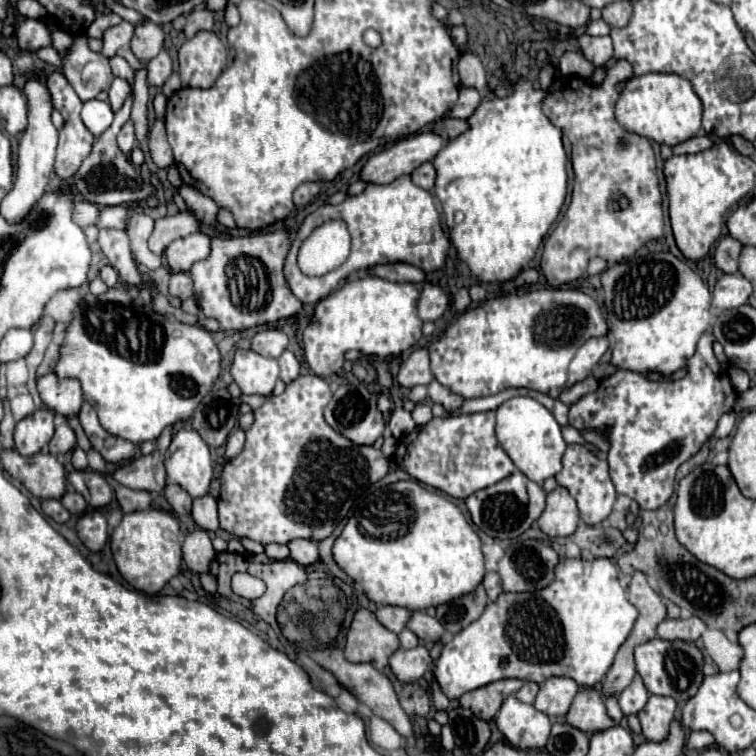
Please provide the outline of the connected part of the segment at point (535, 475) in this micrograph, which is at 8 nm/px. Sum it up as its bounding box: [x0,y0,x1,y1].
[495,395,567,485]

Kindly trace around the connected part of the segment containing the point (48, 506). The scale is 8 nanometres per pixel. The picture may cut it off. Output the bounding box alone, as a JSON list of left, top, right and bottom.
[41,499,69,523]

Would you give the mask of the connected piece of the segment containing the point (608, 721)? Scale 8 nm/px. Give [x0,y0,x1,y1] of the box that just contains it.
[567,687,615,733]

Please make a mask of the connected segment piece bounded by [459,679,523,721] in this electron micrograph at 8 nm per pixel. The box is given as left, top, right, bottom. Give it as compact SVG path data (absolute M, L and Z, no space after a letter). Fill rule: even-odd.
M501 679L501 681L489 683L485 687L479 687L475 691L461 695L459 703L463 709L471 709L477 717L489 721L495 717L501 703L505 701L505 697L519 691L521 687L523 687L521 679Z

